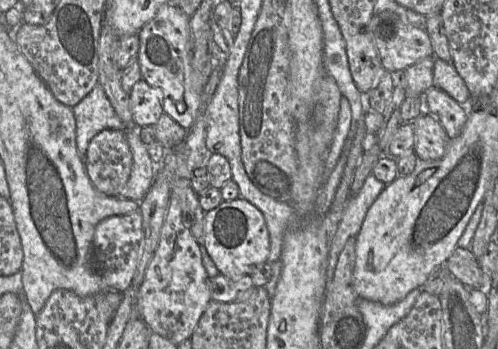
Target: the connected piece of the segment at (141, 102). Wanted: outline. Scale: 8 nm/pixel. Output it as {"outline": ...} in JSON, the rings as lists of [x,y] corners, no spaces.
{"outline":[[[141,79],[129,92],[129,105],[137,127],[154,126],[164,112],[161,91]]]}

